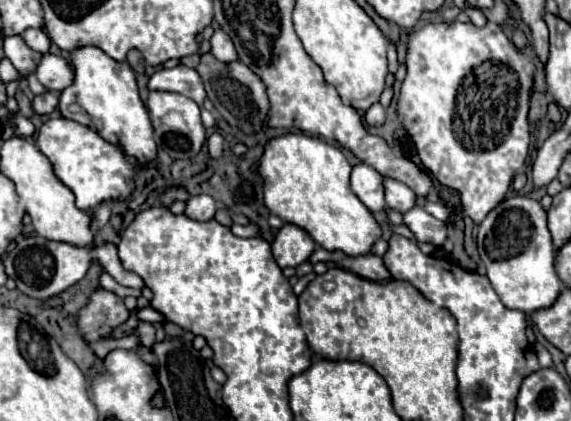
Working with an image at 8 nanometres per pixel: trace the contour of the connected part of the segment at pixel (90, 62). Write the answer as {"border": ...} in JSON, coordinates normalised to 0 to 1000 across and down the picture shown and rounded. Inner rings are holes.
{"border":[[[133,112],[123,126],[123,154],[130,164],[130,192],[105,221],[102,259],[109,278],[165,306],[186,335],[210,344],[245,387],[266,382],[273,373],[273,340],[259,264],[242,226],[231,159],[221,145],[193,140],[172,112]]]}

